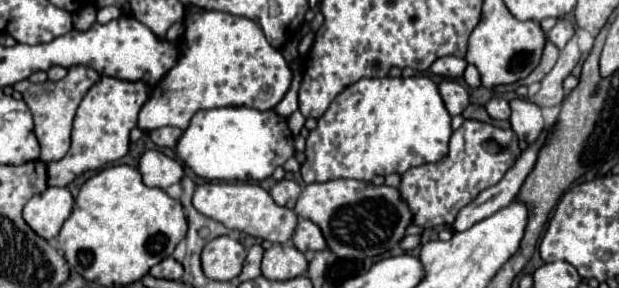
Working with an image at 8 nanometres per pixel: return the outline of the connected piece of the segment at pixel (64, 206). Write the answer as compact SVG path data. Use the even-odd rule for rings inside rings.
M50 186L42 194L30 198L24 206L24 220L38 236L52 240L70 216L72 206L74 198L68 188Z

